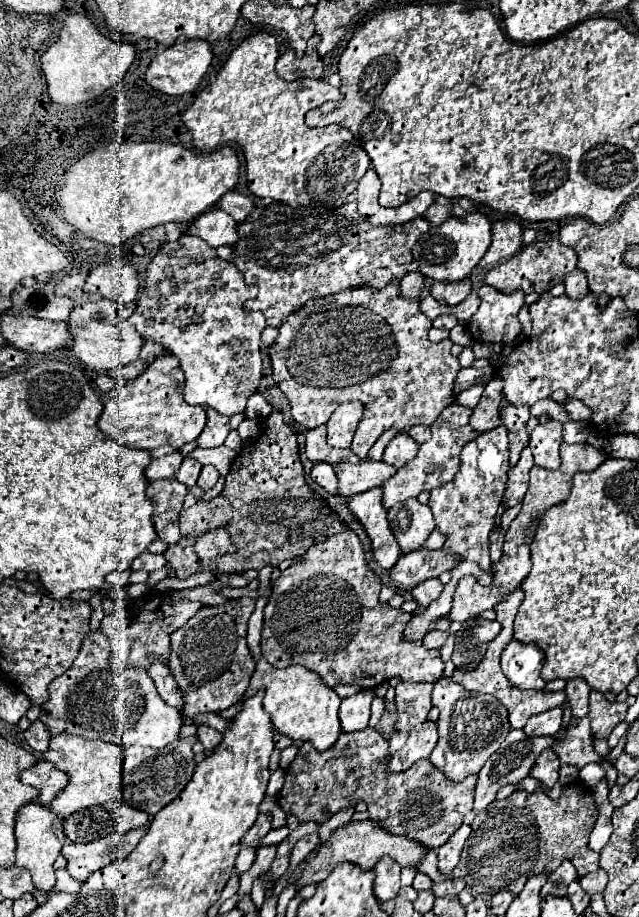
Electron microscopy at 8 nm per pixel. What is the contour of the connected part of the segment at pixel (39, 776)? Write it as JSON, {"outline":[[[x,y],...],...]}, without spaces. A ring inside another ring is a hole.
{"outline":[[[40,761],[34,767],[22,771],[22,783],[28,783],[40,791],[38,803],[44,807],[50,807],[52,799],[68,785],[68,775],[60,769],[56,769],[48,761]]]}

